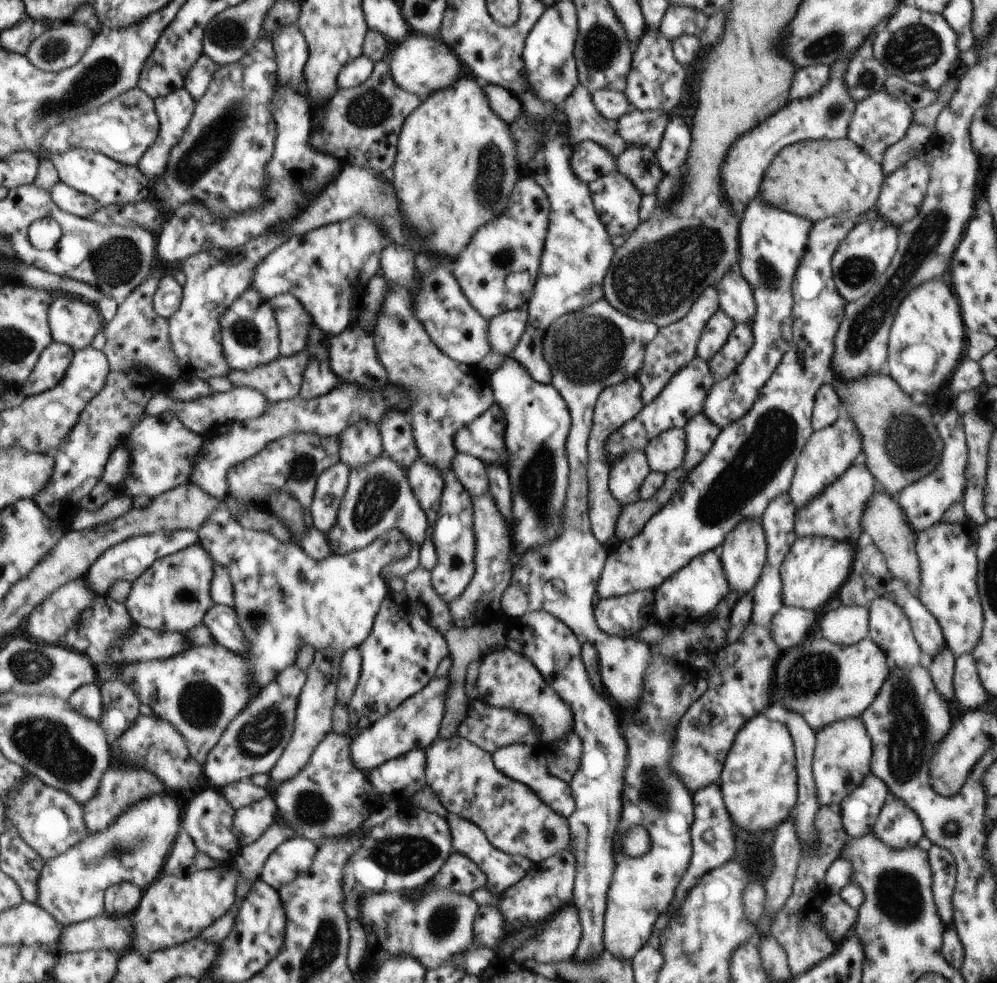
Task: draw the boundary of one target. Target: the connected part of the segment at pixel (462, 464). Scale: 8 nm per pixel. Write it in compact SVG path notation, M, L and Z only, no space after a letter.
M458 453L452 461L454 476L471 496L488 493L487 465L468 453Z

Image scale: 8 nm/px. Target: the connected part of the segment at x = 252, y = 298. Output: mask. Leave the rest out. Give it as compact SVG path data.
M254 286L244 291L231 307L223 312L219 325L222 328L224 356L234 370L250 369L280 358L279 328L270 299L264 298Z

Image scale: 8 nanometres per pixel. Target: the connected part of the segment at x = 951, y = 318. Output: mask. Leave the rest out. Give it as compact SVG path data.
M929 280L905 296L900 303L887 342L885 372L906 394L936 392L962 362L966 350L966 328L959 300L952 294L950 281Z

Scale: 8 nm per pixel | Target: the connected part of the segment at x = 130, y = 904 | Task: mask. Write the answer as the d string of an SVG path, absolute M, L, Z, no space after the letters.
M122 882L105 892L105 914L113 917L130 916L140 904L142 890L135 884Z

